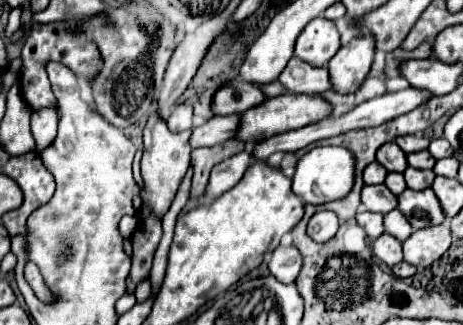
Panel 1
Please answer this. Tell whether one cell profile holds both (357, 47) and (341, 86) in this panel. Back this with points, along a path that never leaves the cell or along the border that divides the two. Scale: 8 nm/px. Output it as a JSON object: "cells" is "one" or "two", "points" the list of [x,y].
{"cells":"one","points":[[341,71]]}

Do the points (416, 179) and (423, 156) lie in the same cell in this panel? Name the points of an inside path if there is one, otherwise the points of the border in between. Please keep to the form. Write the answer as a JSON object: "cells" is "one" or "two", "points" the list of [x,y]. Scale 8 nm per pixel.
{"cells":"two","points":[[408,166],[414,167],[415,169],[434,170]]}

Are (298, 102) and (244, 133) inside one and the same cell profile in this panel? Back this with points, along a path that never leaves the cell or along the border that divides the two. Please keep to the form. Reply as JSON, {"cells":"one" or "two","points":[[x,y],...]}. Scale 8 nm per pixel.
{"cells":"one","points":[[271,117]]}

